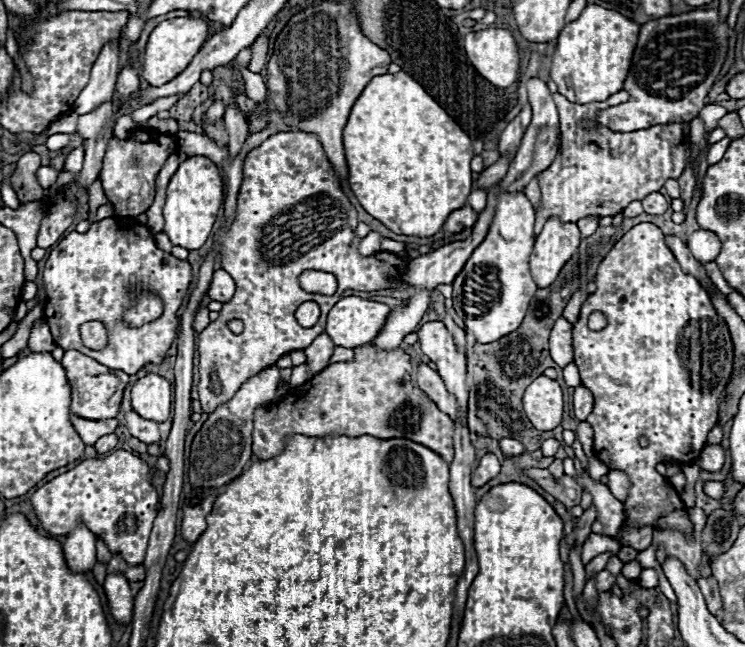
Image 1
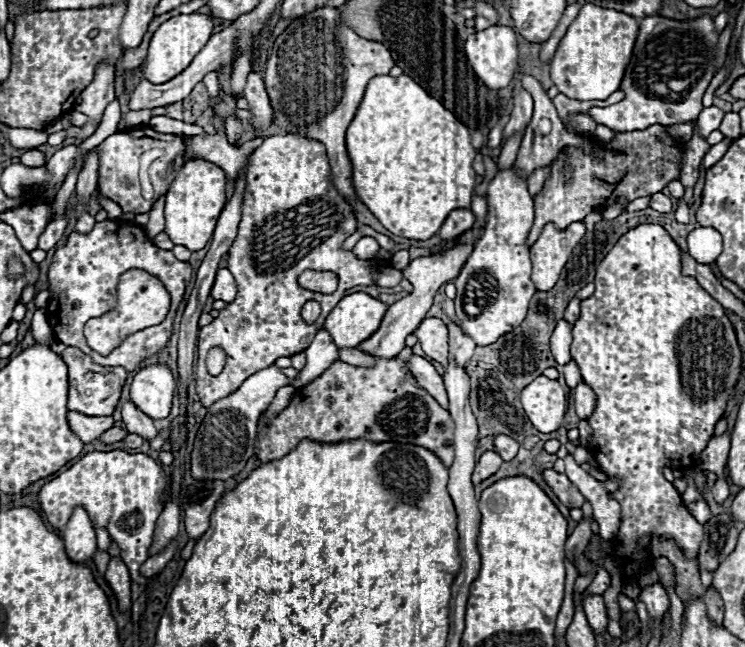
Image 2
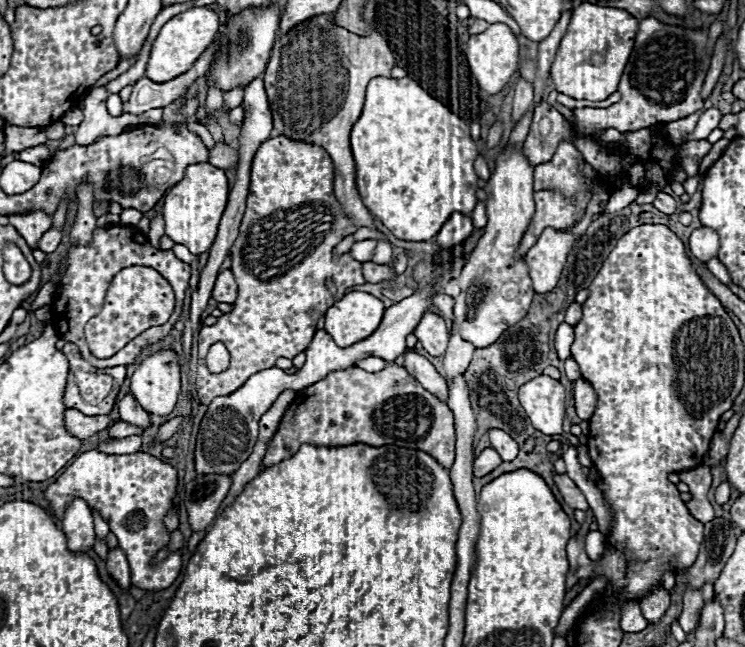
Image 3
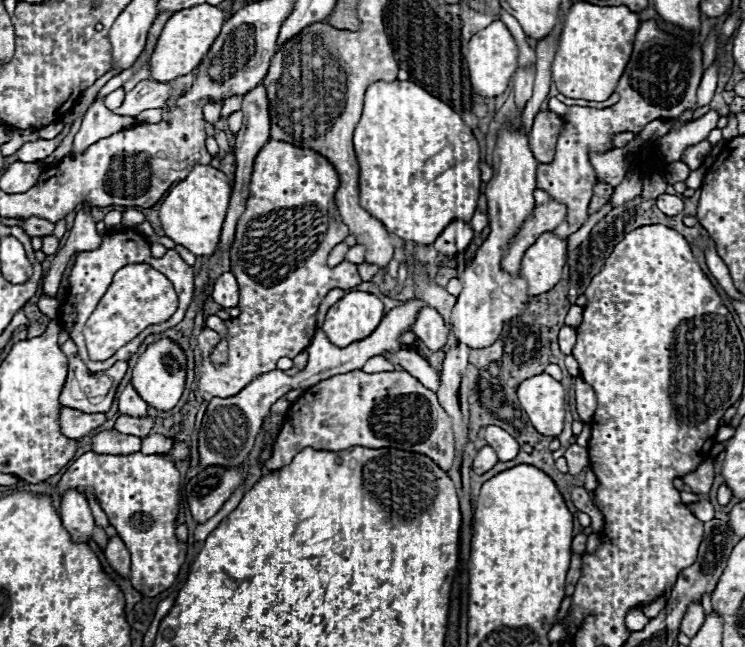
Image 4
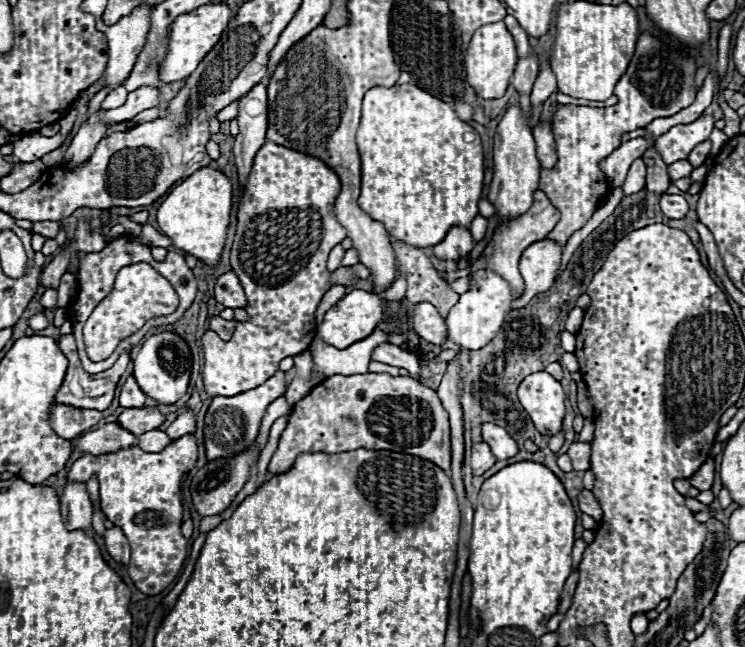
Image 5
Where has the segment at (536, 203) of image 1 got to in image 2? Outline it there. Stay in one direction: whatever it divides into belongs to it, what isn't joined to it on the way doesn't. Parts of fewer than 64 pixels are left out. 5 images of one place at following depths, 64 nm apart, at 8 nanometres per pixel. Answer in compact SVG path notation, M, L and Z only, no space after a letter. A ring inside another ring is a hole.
M550 166L538 168L538 170L528 178L528 192L530 192L530 196L536 196L536 194L542 190L542 184L544 184L544 180L548 178L548 172L550 172Z

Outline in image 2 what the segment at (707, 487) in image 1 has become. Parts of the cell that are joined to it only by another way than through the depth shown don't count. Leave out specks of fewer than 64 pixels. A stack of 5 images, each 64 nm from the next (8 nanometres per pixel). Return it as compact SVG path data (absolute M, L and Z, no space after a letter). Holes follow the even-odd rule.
M724 478L716 480L716 484L712 486L710 492L712 492L712 496L714 496L716 502L724 502L728 498L728 484L726 484L726 480Z

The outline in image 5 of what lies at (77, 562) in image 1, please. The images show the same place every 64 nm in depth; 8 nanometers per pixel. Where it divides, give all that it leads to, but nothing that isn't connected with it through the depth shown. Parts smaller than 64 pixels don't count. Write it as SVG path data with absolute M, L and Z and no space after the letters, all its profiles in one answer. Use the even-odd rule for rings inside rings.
M74 482L66 484L60 498L60 512L68 530L84 530L92 528L92 504L86 492L86 484Z

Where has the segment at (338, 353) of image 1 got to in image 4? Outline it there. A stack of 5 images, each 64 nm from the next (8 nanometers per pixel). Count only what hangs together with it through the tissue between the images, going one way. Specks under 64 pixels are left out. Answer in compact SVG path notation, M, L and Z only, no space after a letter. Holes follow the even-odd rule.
M374 356L374 358L370 358L370 360L362 366L364 372L386 372L386 370L392 370L392 368L394 368L394 364L388 362L388 360L382 358L382 356Z

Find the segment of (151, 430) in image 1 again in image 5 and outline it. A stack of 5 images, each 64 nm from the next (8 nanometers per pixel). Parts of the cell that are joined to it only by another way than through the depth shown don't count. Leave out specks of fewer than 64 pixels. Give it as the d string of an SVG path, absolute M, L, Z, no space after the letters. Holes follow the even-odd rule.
M132 376L122 386L120 406L122 408L144 408L146 406L146 396L144 396L144 392L140 392L140 388L138 388L136 380L132 380Z

